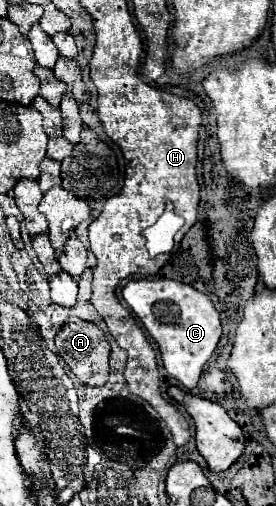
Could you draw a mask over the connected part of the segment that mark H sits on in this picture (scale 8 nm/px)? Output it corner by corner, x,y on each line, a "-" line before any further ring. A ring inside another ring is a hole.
96,36
96,46
90,60
90,76
98,88
98,116
104,132
120,146
126,158
126,180
122,192
114,196
112,202
104,204
102,214
88,228
90,248
98,258
92,282
92,304
104,318
118,346
128,354
124,376
130,392
144,398
164,418
174,436
174,442
178,446
184,446
190,440
188,420
162,398
156,354
148,344
142,328
136,326
130,310
122,308
114,290
122,278
128,278
132,274
156,274
160,270
162,264
140,260
140,250
144,246
142,230
154,224
164,208
164,202
172,202
174,212
184,218
184,226
180,228
176,242
180,242
184,232
196,222
200,202
200,186
196,178
196,144
202,124
202,112
192,100
174,96
144,82
138,74
140,56
140,36

